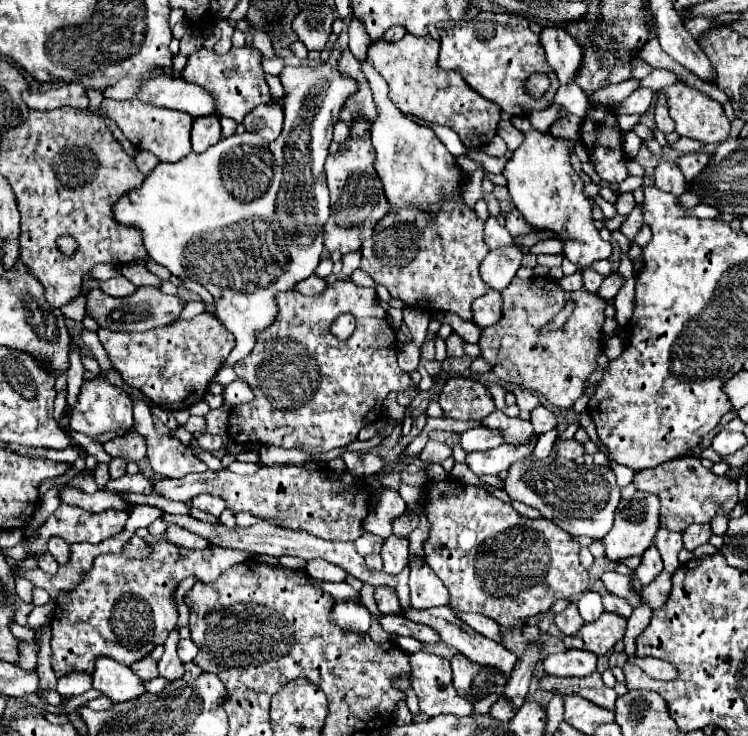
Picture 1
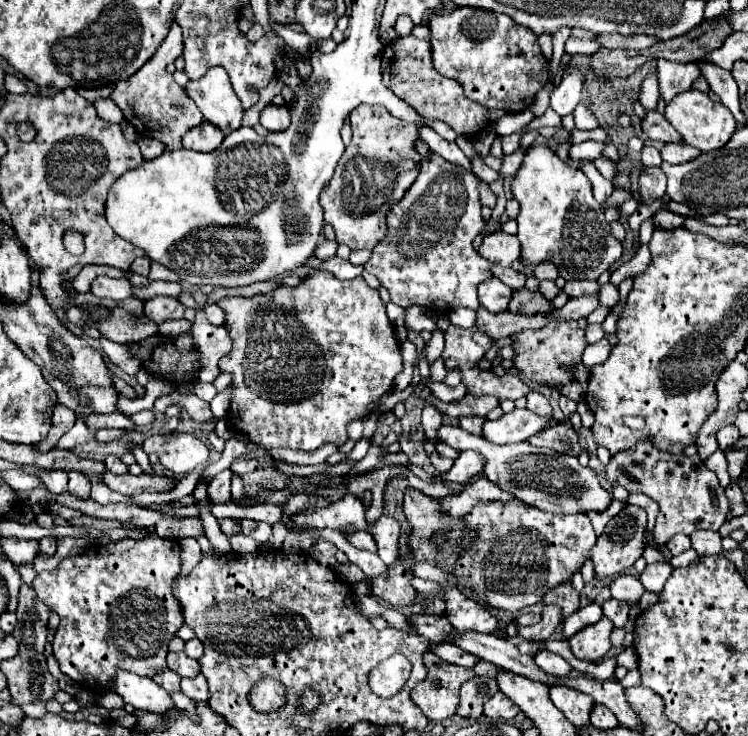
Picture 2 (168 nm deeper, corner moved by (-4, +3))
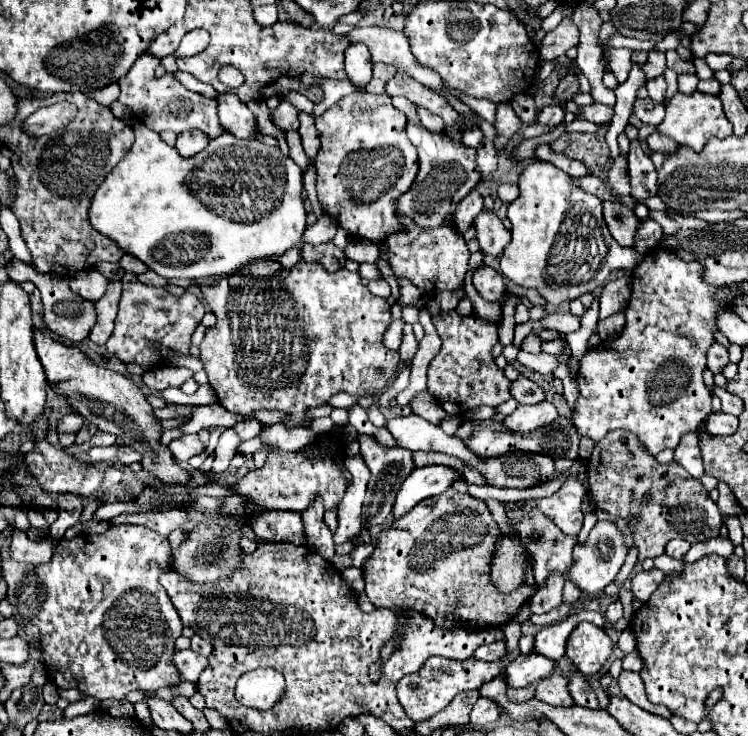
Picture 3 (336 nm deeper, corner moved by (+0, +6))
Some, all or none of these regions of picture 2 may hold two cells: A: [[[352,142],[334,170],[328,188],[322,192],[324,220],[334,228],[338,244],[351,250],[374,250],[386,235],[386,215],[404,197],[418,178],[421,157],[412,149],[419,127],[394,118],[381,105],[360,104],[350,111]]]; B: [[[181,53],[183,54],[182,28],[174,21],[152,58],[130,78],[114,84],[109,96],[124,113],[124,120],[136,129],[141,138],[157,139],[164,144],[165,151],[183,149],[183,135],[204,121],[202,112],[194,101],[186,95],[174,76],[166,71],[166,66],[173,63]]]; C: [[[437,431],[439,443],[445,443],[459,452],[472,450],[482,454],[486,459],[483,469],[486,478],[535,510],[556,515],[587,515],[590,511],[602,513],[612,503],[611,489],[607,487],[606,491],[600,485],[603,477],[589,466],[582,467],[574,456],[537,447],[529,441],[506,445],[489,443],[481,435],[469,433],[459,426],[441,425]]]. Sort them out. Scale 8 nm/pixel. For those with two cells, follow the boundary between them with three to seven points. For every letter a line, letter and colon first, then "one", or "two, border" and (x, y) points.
A: one
B: one
C: one

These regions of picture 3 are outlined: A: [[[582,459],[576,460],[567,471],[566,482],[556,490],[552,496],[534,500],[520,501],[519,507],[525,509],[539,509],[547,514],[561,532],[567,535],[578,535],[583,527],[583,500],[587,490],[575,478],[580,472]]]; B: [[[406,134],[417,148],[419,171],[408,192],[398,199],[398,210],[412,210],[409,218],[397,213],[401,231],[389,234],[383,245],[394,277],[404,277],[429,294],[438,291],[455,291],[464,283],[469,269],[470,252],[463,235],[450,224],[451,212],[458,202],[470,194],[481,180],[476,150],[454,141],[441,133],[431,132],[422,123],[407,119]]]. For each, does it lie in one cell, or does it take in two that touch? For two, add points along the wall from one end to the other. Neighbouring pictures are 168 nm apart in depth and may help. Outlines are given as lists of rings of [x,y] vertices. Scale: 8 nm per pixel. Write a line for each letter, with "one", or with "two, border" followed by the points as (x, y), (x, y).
A: one
B: one

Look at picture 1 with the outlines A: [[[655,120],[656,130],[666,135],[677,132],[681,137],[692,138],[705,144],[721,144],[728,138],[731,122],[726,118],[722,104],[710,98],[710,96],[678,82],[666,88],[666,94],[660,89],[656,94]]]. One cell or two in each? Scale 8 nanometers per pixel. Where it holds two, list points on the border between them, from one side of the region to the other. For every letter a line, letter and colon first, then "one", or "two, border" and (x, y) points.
A: two, border (665, 94), (668, 113), (673, 121), (675, 130)

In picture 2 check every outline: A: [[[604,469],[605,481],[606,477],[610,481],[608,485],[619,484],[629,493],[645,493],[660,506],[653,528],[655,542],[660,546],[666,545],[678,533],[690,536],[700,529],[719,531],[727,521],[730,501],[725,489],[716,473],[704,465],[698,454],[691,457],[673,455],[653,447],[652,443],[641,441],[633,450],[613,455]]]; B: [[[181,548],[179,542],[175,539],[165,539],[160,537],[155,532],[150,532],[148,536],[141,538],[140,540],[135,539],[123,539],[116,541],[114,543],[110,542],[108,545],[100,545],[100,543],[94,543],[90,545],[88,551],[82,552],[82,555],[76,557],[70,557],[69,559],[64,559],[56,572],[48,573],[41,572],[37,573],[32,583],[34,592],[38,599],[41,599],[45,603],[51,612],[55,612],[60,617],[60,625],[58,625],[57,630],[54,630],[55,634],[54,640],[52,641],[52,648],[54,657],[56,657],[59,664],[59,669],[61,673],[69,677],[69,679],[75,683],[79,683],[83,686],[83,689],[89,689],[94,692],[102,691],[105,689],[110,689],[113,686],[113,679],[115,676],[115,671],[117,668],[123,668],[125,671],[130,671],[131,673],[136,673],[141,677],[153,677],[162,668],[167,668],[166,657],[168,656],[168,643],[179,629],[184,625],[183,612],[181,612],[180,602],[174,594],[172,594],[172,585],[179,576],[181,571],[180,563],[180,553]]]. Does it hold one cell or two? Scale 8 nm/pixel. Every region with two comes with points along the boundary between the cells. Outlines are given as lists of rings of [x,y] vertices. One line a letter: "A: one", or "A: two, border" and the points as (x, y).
A: one
B: one

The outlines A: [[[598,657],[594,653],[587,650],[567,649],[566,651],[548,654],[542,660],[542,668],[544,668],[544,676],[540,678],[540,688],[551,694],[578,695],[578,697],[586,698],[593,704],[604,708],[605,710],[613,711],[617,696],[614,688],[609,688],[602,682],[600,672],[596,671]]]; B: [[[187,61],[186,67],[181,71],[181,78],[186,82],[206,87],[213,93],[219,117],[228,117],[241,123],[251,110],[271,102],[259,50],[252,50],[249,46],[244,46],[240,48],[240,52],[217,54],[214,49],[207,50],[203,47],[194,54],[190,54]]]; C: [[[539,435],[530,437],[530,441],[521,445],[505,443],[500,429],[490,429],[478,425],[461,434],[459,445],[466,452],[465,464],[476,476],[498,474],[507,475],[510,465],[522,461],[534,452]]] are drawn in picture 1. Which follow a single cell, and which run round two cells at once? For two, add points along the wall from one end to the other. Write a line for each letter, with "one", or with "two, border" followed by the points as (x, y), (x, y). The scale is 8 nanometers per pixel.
A: two, border (595, 671), (581, 677), (562, 677), (546, 674)
B: one
C: two, border (504, 443), (483, 451), (478, 450), (467, 453)

